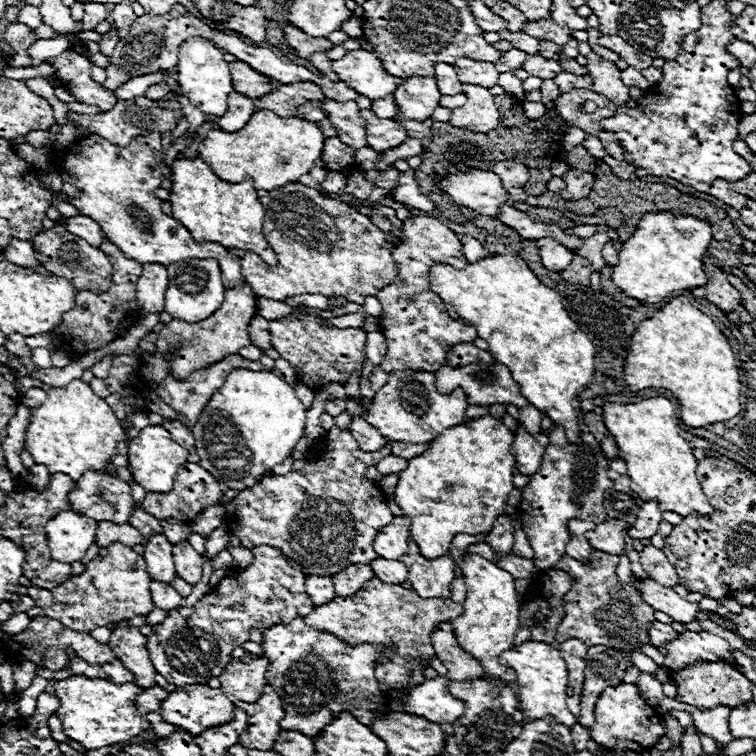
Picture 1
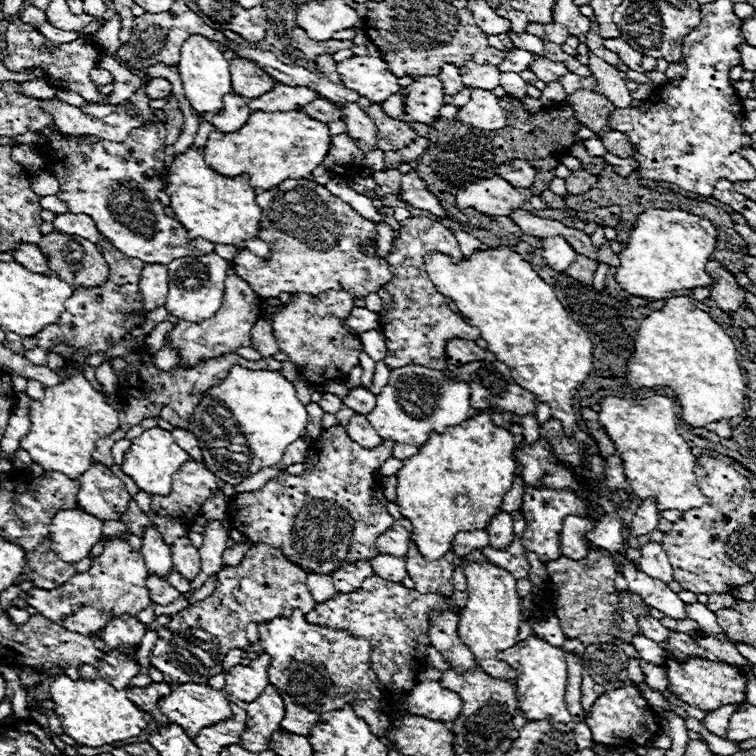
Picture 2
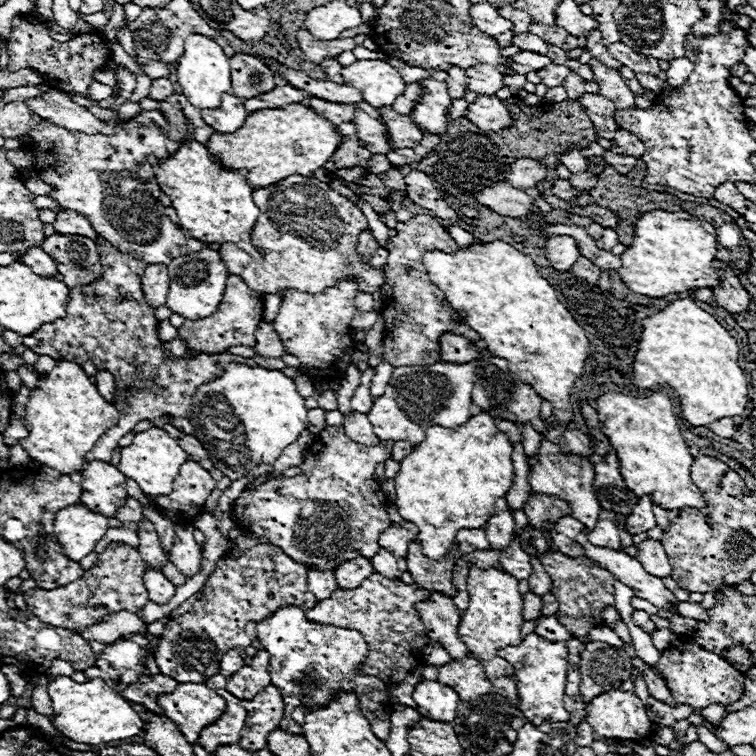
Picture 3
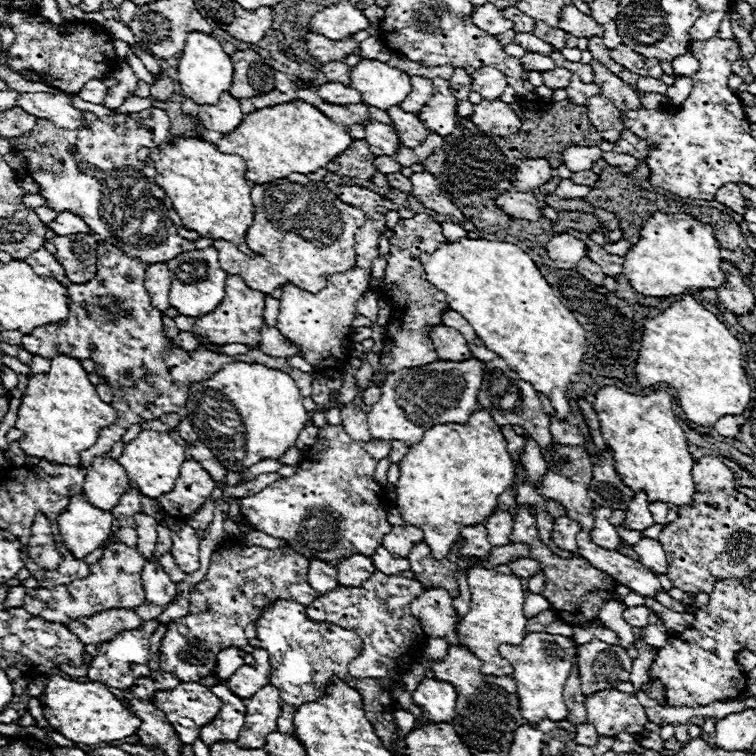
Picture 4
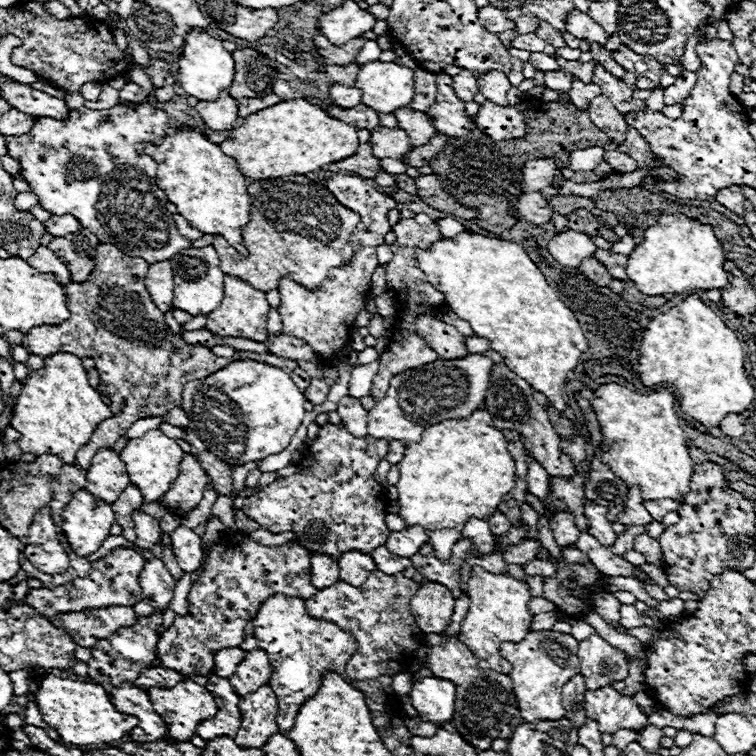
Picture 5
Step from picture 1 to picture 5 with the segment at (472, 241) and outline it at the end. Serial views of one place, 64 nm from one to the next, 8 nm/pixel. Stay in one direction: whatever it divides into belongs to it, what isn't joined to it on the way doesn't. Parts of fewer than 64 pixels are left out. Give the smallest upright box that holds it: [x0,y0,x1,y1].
[436,216,464,238]

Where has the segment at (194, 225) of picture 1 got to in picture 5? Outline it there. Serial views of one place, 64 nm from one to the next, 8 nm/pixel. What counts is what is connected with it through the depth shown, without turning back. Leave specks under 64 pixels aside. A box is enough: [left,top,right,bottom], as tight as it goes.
[140,128,250,244]

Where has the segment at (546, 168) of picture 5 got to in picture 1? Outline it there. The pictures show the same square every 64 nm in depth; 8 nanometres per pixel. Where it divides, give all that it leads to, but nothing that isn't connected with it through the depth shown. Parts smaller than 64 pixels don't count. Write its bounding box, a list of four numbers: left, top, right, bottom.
[494,160,528,188]

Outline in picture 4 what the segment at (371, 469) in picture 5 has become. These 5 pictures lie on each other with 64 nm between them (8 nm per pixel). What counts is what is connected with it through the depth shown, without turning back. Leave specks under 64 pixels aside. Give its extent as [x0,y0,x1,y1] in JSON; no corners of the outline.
[240,424,392,564]

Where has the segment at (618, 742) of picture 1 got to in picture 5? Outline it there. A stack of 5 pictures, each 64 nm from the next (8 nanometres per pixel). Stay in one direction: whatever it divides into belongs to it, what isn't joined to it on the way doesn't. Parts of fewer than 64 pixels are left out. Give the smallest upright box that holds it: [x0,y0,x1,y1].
[584,686,646,732]

